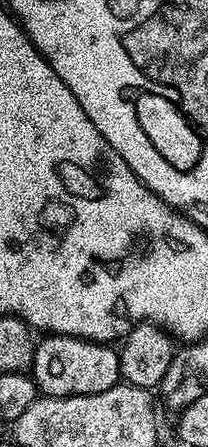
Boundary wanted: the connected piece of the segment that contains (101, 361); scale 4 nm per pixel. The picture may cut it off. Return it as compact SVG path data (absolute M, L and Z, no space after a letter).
M48 334L37 343L30 375L36 381L37 389L46 396L74 397L102 393L121 383L120 354L108 342Z

